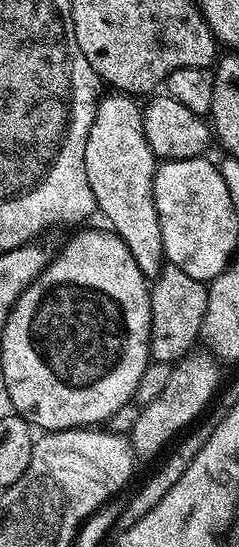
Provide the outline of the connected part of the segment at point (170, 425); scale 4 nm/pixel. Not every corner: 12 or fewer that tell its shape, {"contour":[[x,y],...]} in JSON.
{"contour":[[208,355],[175,362],[162,395],[130,434],[137,458],[165,452],[221,384]]}

